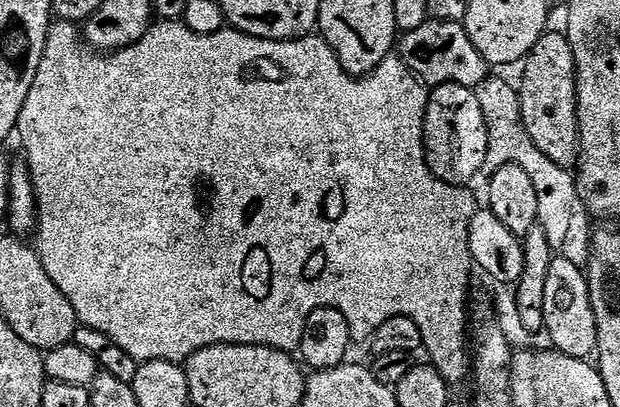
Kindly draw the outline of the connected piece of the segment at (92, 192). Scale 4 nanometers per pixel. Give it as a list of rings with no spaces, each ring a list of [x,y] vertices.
[[[160,20],[153,23],[147,34],[134,46],[124,48],[120,52],[101,54],[88,47],[84,43],[77,25],[63,22],[53,23],[48,29],[46,38],[46,50],[42,54],[42,62],[38,66],[38,78],[34,78],[34,86],[30,86],[30,94],[26,97],[26,106],[22,106],[22,115],[18,118],[18,140],[24,143],[23,155],[28,161],[28,169],[34,182],[36,191],[36,230],[34,233],[34,247],[46,274],[54,278],[54,286],[66,294],[70,306],[74,306],[74,314],[77,321],[85,328],[93,328],[106,338],[110,338],[119,348],[126,350],[130,358],[137,362],[145,360],[169,360],[171,363],[180,364],[186,362],[198,350],[215,344],[261,344],[267,348],[277,348],[283,352],[292,354],[297,351],[302,342],[302,330],[306,330],[306,318],[314,314],[319,308],[333,308],[346,318],[350,326],[350,334],[353,341],[371,341],[372,335],[386,322],[386,318],[414,318],[418,330],[422,330],[423,351],[428,352],[427,359],[433,368],[446,378],[449,386],[456,386],[464,380],[464,375],[470,372],[470,308],[468,312],[468,283],[472,280],[474,265],[470,254],[470,222],[478,210],[478,204],[472,197],[472,188],[444,184],[433,172],[426,162],[424,153],[424,119],[426,118],[426,106],[428,105],[429,89],[421,84],[414,73],[404,65],[399,55],[387,56],[379,66],[368,76],[351,76],[338,62],[334,50],[319,35],[309,34],[301,36],[298,40],[263,40],[257,36],[247,36],[244,32],[225,30],[218,34],[194,34],[180,20]]]

